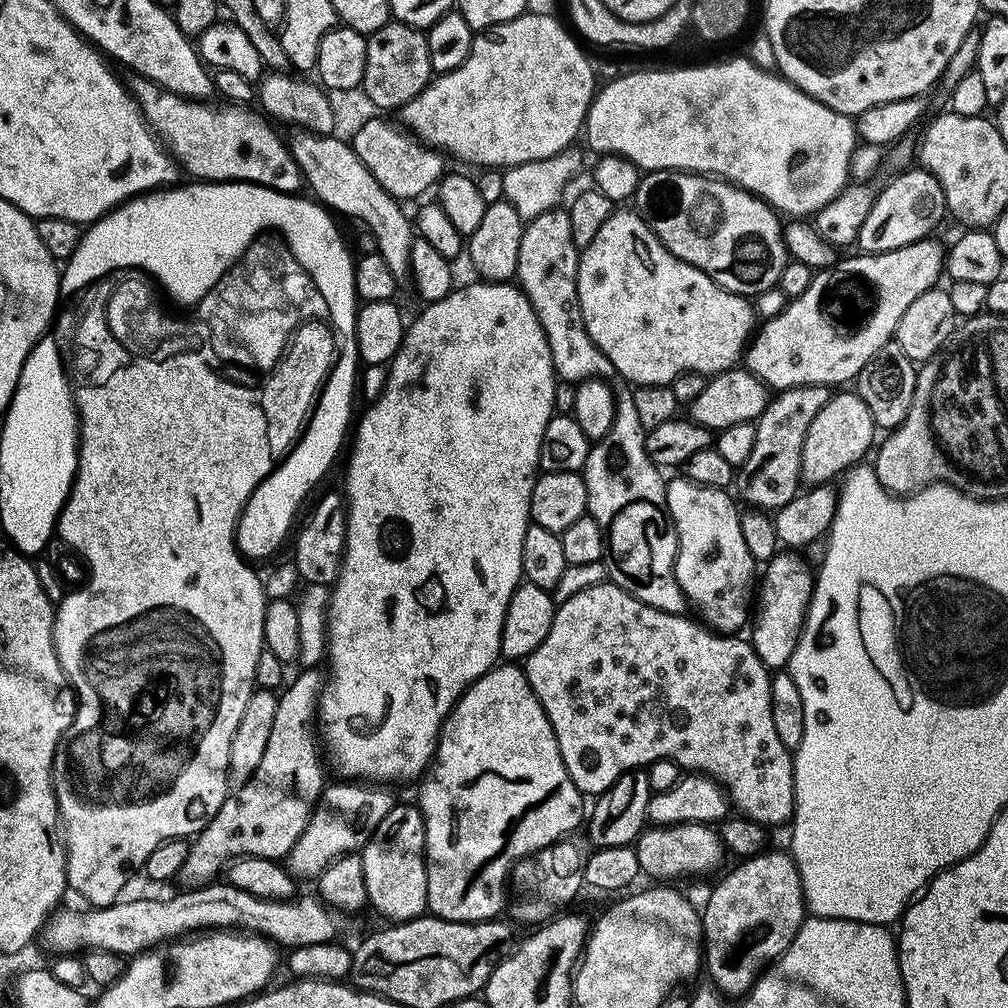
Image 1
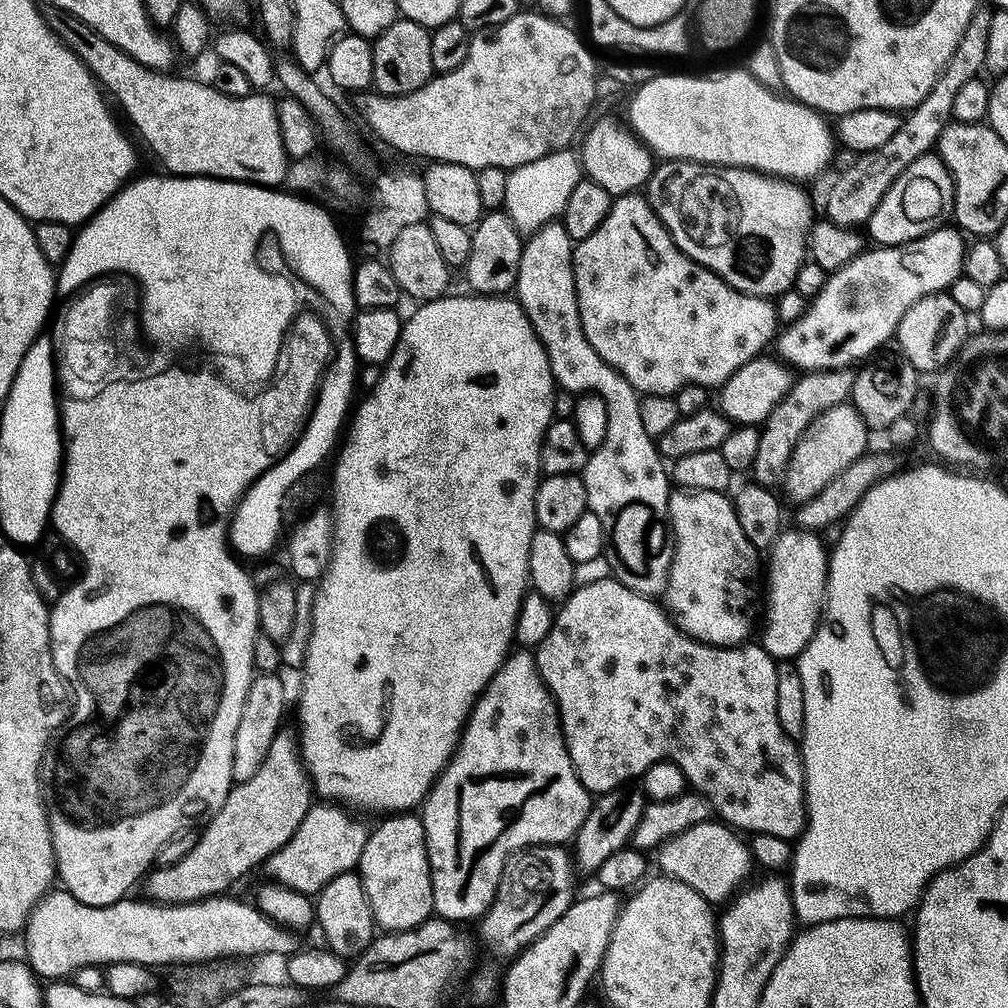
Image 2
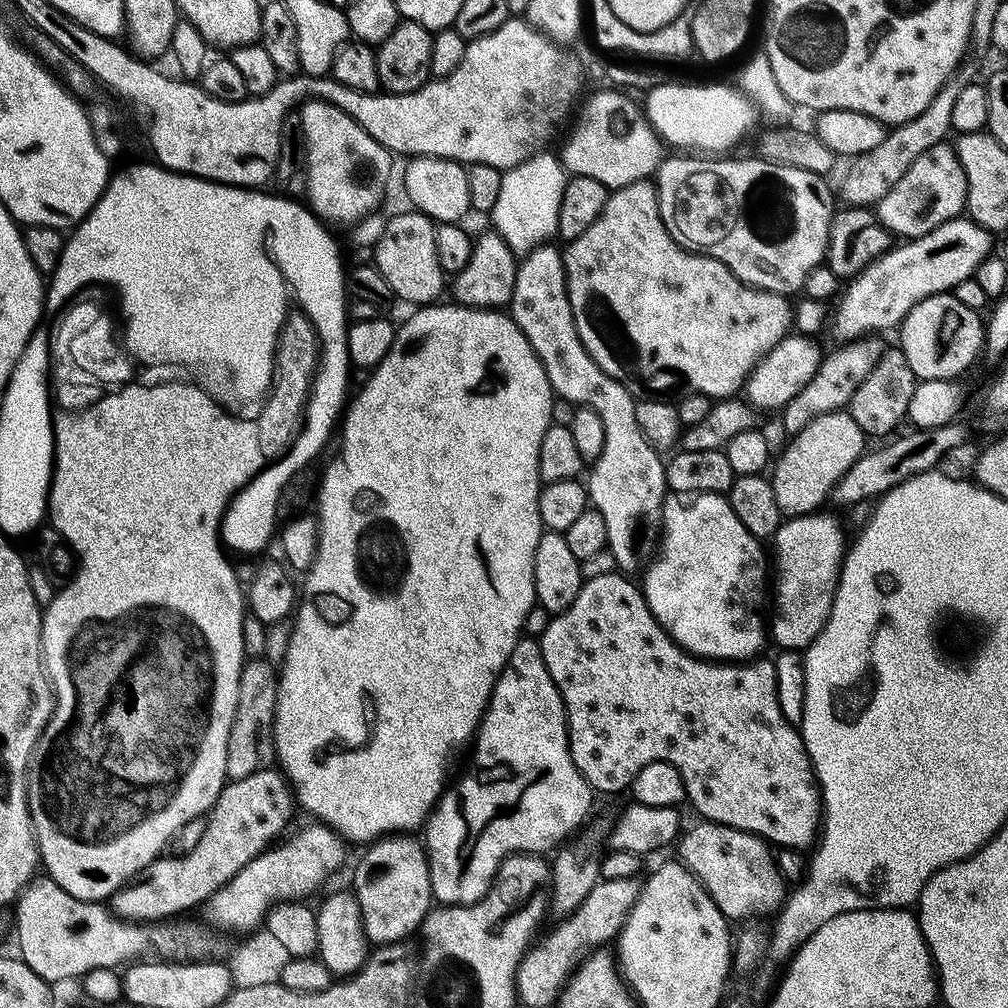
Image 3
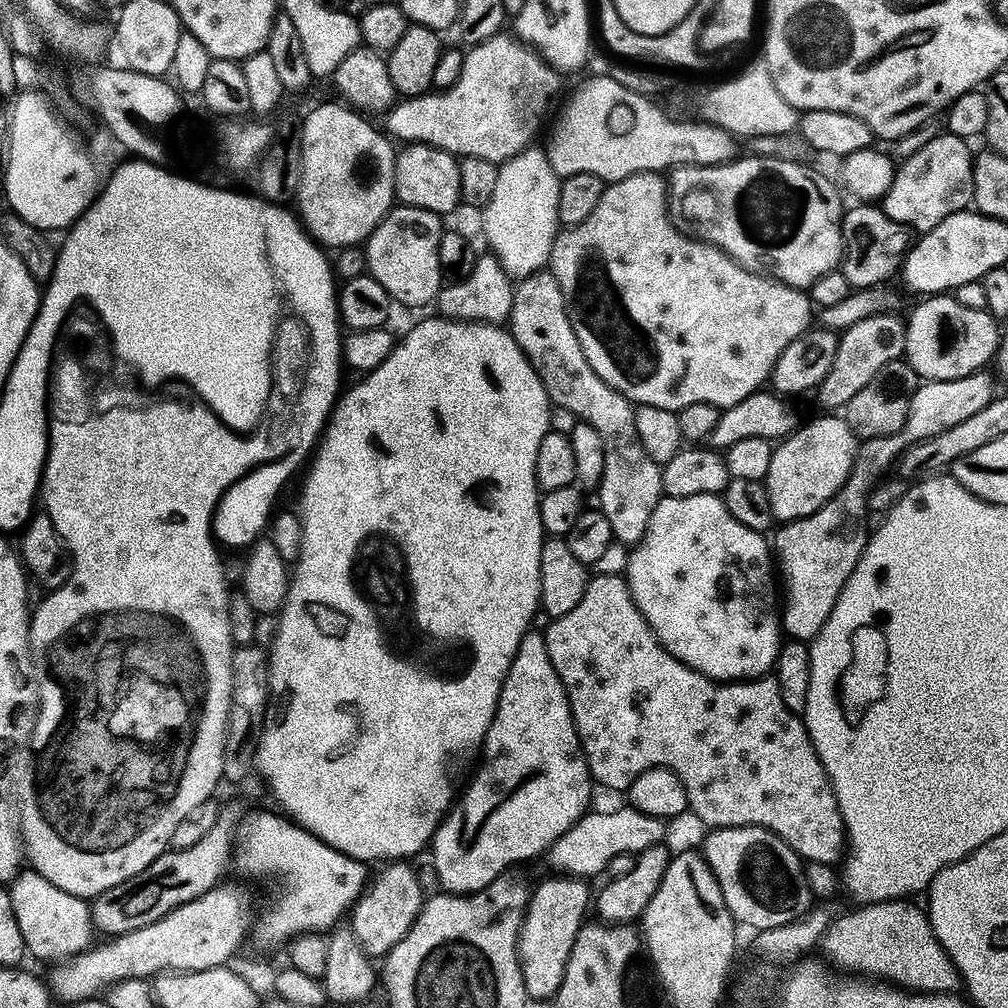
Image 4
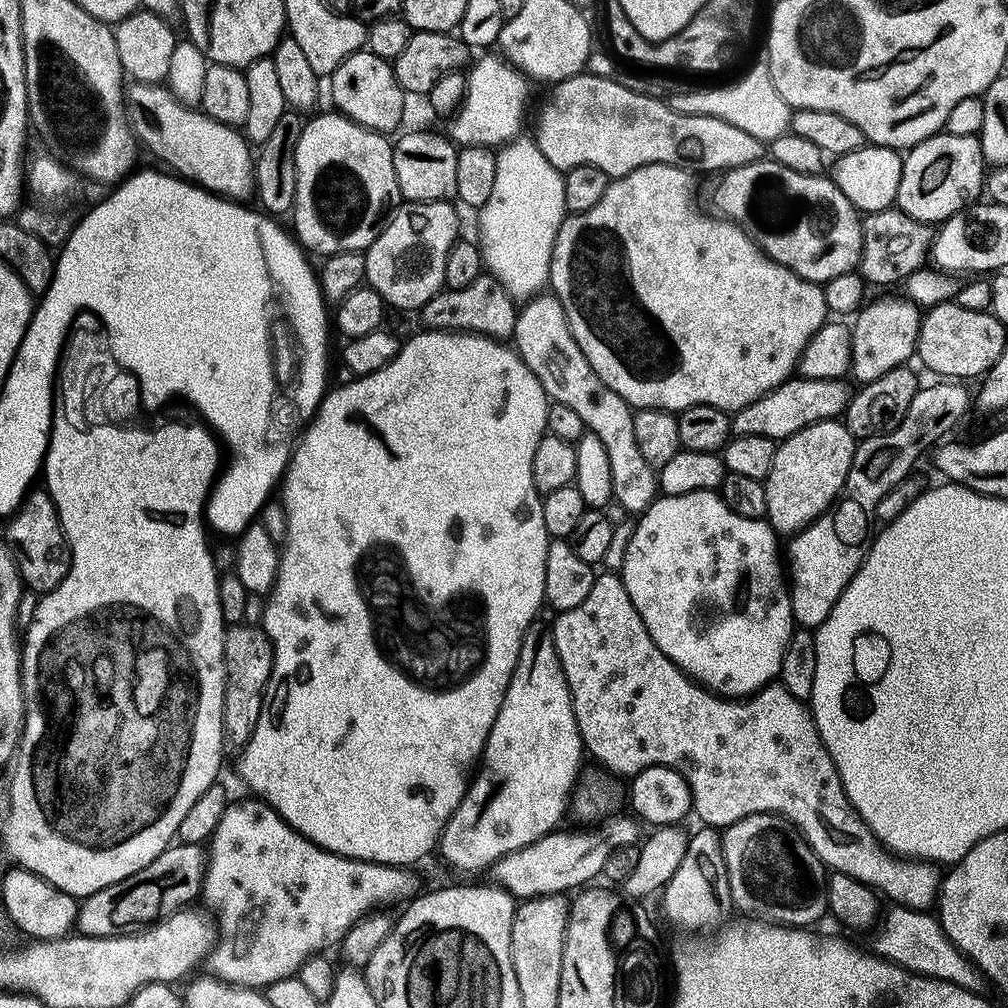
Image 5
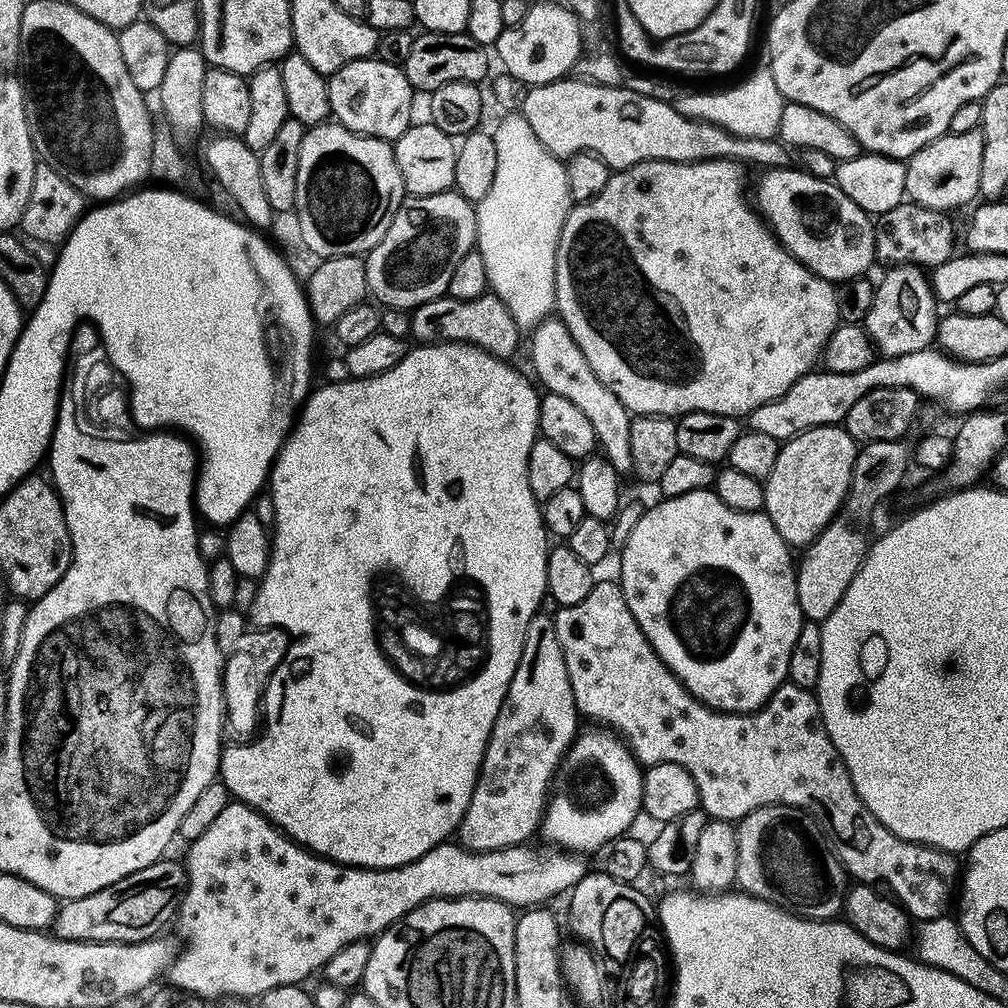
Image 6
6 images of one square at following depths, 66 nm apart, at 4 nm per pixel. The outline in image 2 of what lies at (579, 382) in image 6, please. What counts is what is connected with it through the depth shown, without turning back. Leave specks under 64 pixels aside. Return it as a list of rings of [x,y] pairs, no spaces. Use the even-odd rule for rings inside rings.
[[[545,226],[531,233],[524,240],[522,262],[518,266],[514,296],[519,300],[530,326],[534,328],[546,350],[552,379],[557,385],[575,394],[597,396],[606,404],[606,438],[602,438],[602,446],[591,449],[582,473],[586,486],[588,511],[598,514],[598,519],[602,522],[602,530],[607,540],[606,555],[608,565],[612,568],[612,576],[630,590],[643,596],[656,598],[668,585],[668,571],[672,565],[674,541],[672,522],[668,514],[670,472],[661,457],[657,441],[650,434],[646,434],[640,409],[641,393],[637,392],[634,386],[630,386],[630,382],[626,382],[626,378],[622,378],[618,370],[611,368],[600,357],[598,350],[590,346],[582,330],[572,269],[573,247],[574,241],[568,237],[562,226]]]

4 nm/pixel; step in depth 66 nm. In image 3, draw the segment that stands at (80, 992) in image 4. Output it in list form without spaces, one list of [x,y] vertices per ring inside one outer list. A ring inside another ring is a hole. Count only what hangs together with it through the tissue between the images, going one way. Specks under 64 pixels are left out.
[[[308,822],[285,844],[277,843],[242,866],[226,886],[222,886],[206,902],[208,920],[228,932],[251,933],[265,923],[268,912],[275,904],[300,902],[316,892],[336,871],[344,860],[346,841],[335,828],[319,822]]]

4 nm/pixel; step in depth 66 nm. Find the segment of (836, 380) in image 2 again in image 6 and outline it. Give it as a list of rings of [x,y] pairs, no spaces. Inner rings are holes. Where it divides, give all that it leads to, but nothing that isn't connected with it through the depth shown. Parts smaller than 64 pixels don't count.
[[[898,264],[887,271],[875,285],[872,305],[863,320],[864,330],[875,351],[881,357],[891,358],[933,347],[938,323],[938,299],[925,269],[915,264]]]

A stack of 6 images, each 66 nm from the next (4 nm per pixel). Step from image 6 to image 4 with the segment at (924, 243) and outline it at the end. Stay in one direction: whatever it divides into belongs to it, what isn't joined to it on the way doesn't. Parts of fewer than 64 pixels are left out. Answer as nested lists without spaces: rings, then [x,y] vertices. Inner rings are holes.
[[[860,202],[844,214],[844,258],[839,271],[851,289],[887,285],[891,276],[901,271],[910,247],[910,229],[885,214],[883,207],[872,202]]]

